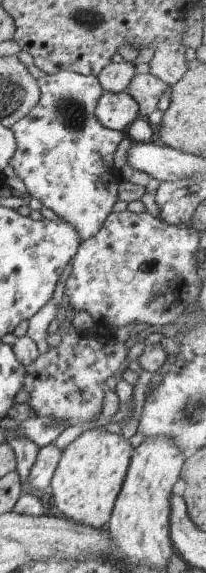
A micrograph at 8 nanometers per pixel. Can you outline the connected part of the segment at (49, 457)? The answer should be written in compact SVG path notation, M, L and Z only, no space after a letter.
M51 442L47 446L38 448L38 457L36 458L27 482L23 482L22 490L46 490L49 489L50 482L57 468L62 451Z

